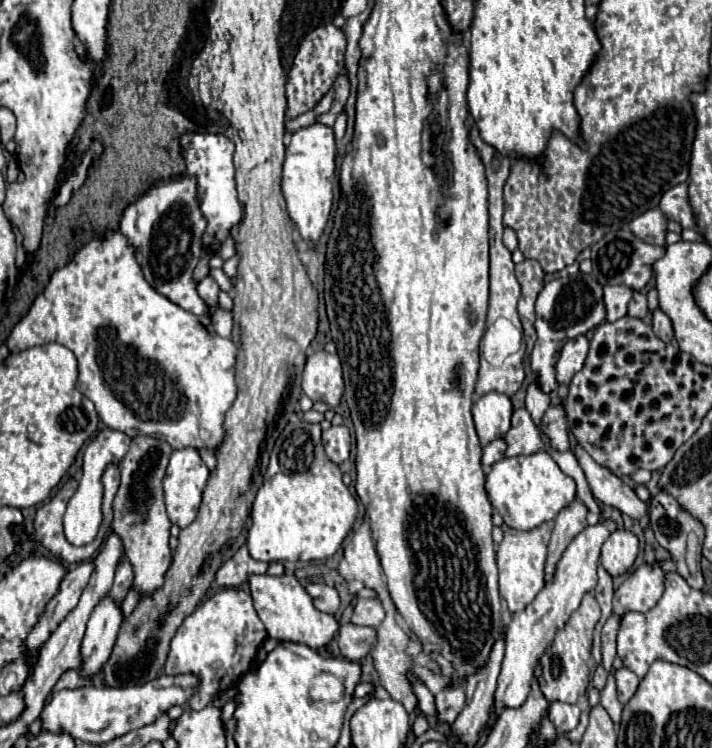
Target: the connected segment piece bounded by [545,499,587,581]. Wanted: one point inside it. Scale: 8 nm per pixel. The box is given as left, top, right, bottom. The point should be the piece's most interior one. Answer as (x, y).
(571, 520)

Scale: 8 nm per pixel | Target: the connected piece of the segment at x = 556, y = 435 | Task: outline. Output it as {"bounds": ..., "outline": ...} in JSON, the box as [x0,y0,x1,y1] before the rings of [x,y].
{"bounds":[541,407,569,451],"outline":[[[549,407],[541,419],[541,433],[549,437],[549,443],[555,451],[569,451],[569,431],[567,431],[567,419],[563,407]]]}

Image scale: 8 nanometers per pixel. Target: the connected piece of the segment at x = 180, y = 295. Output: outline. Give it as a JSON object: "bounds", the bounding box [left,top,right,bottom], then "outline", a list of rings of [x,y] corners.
{"bounds":[119,177,207,315],"outline":[[[195,177],[157,181],[123,213],[119,231],[135,247],[137,263],[143,269],[147,283],[163,297],[183,307],[189,313],[205,315],[207,307],[197,295],[193,269],[201,259],[201,235],[205,231],[205,217],[199,209],[199,195]]]}

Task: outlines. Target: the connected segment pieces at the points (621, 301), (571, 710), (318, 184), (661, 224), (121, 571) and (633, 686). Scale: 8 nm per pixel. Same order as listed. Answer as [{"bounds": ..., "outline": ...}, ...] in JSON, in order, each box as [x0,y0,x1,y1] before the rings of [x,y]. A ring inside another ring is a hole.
[{"bounds":[603,285,633,321],"outline":[[[605,285],[603,287],[603,301],[607,309],[607,321],[617,321],[627,315],[627,303],[633,295],[633,289],[625,285]]]},{"bounds":[549,701,579,731],"outline":[[[553,701],[549,707],[549,719],[557,727],[557,731],[573,731],[579,723],[579,707]]]},{"bounds":[283,123,335,241],"outline":[[[321,123],[301,127],[291,135],[287,157],[283,165],[283,195],[293,223],[299,227],[303,239],[317,241],[329,221],[333,205],[333,177],[335,177],[335,137],[333,129]]]},{"bounds":[629,209,667,245],"outline":[[[659,209],[645,211],[643,215],[635,217],[629,223],[631,231],[651,245],[665,245],[665,231],[667,231],[667,217]]]},{"bounds":[109,559,133,605],"outline":[[[125,559],[125,561],[119,563],[119,569],[117,569],[117,573],[115,573],[115,583],[113,583],[111,591],[109,591],[109,597],[111,597],[117,605],[123,603],[123,599],[125,599],[129,587],[131,587],[131,581],[133,581],[131,565],[129,565],[127,559]]]},{"bounds":[615,667,639,705],"outline":[[[621,667],[615,671],[615,681],[617,681],[617,695],[619,695],[619,701],[625,705],[637,691],[637,685],[639,685],[639,677],[629,671],[627,667]]]}]

